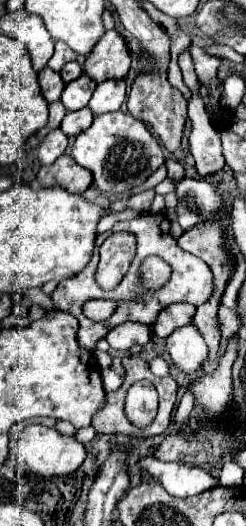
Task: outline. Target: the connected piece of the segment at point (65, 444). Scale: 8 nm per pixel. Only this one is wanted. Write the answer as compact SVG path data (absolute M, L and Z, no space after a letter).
M29 424L19 432L19 436L17 436L17 454L19 454L19 458L25 460L27 468L33 474L47 476L47 478L73 474L83 464L83 460L87 456L85 446L81 442L77 442L71 436L61 434L55 428L47 428L47 426L41 426L41 424Z

